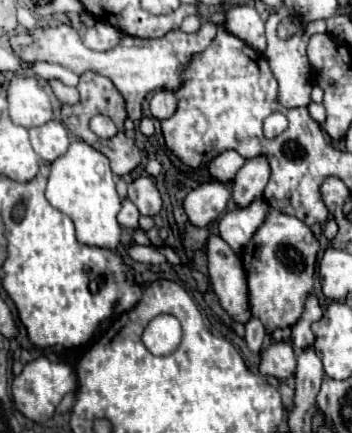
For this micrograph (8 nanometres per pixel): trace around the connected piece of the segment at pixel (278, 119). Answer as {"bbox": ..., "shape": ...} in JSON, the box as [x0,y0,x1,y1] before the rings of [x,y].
{"bbox":[263,113,288,139],"shape":[[[273,113],[268,116],[263,124],[265,137],[272,139],[283,132],[288,126],[288,119],[282,113]]]}

